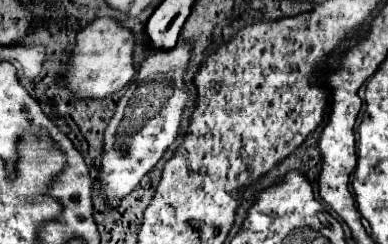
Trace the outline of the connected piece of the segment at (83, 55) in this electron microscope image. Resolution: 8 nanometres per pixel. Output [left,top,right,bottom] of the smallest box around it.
[65,18,135,98]

